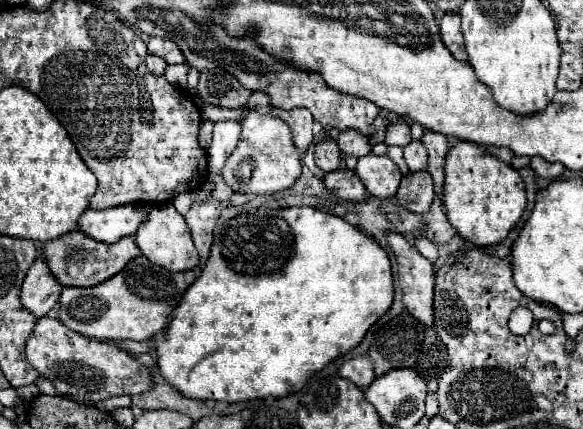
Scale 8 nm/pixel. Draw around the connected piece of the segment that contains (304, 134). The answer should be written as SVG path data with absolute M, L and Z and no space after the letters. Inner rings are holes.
M275 108L275 116L285 120L293 130L293 140L299 150L305 150L313 144L313 116L307 108L293 108L293 110L279 110Z

